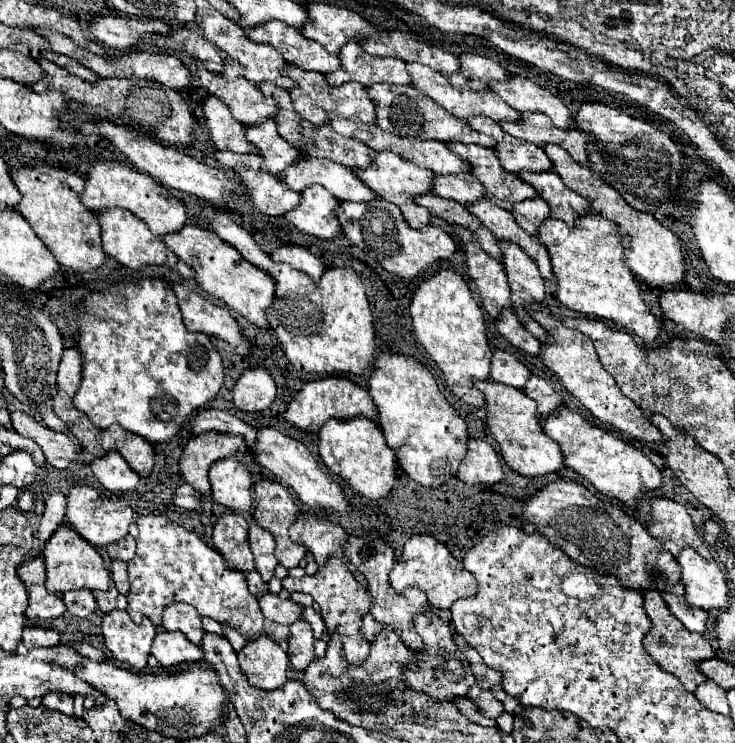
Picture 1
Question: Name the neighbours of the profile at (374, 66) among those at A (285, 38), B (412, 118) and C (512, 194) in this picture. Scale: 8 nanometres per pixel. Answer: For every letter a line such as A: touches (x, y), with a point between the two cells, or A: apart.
A: touches (337, 69)
B: touches (388, 83)
C: apart

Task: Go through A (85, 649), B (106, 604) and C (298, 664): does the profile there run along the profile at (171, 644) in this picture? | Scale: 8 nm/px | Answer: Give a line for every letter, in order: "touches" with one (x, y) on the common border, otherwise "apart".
A: apart
B: apart
C: apart

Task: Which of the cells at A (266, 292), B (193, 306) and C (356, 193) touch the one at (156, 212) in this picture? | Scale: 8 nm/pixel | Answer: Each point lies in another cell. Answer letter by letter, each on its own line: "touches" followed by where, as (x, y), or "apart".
A: touches (175, 231)
B: apart
C: apart

